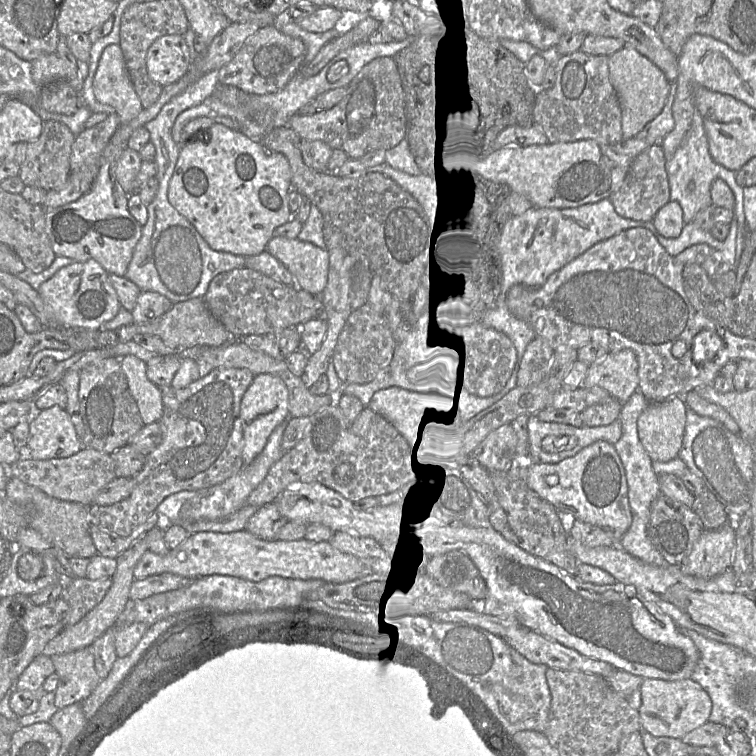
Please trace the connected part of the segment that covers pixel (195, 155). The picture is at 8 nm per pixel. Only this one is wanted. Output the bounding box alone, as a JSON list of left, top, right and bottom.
[168,123,293,258]

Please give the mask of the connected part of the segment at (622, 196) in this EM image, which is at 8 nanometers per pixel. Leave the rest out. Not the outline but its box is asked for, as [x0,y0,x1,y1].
[608,143,670,221]

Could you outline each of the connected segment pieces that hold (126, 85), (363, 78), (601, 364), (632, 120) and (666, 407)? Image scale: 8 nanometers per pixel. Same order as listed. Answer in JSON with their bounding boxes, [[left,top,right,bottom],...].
[[93,45,143,126],[288,57,406,160],[583,350,638,403],[608,46,670,139],[637,396,687,461]]

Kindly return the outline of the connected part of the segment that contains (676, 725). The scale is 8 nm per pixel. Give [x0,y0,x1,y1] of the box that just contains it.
[639,678,712,739]

